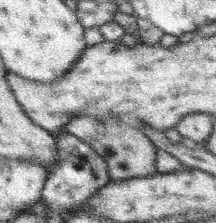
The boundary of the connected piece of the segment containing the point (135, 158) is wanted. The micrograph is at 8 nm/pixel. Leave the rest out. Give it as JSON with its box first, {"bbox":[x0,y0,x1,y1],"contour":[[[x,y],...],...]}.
{"bbox":[63,116,157,180],"contour":[[[78,116],[71,119],[63,130],[75,135],[78,139],[84,140],[103,156],[111,180],[139,178],[157,173],[155,168],[156,146],[141,130],[130,127],[117,118],[100,121],[88,116]]]}

